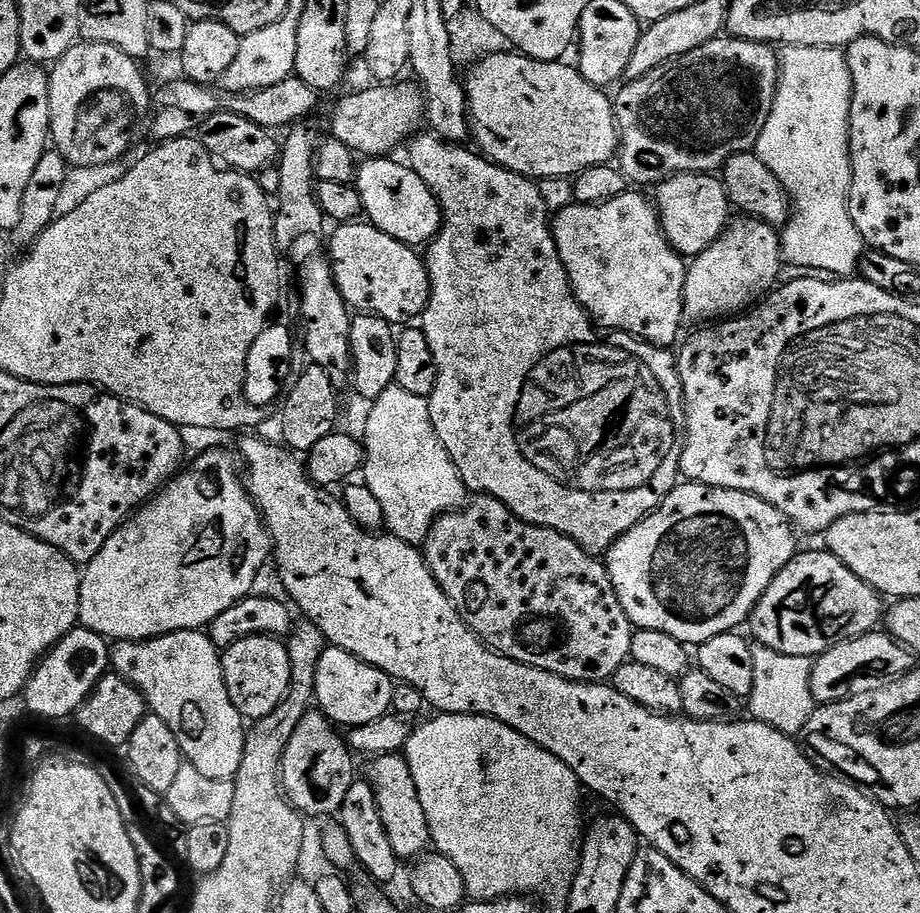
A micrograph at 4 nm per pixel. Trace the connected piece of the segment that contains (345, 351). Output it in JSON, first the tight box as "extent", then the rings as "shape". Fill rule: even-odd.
{"extent":[300,255,353,386],"shape":[[[323,255],[308,260],[300,268],[300,312],[304,315],[304,348],[308,351],[308,360],[313,364],[322,366],[326,374],[332,376],[333,384],[343,386],[349,383],[349,373],[353,371],[352,354],[350,346],[350,330],[353,313],[344,303],[342,294],[332,277],[332,265]]]}

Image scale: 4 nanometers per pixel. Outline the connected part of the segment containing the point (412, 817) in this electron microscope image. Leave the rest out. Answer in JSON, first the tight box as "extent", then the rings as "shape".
{"extent":[366,755,432,862],"shape":[[[403,755],[373,756],[367,761],[366,779],[374,790],[374,798],[378,802],[378,810],[382,814],[382,826],[386,826],[386,838],[390,838],[390,846],[394,846],[394,854],[401,862],[412,862],[425,855],[432,843],[430,826],[426,822],[426,814],[422,811],[422,801],[418,798],[418,786],[414,786],[414,774],[410,774],[410,766]]]}

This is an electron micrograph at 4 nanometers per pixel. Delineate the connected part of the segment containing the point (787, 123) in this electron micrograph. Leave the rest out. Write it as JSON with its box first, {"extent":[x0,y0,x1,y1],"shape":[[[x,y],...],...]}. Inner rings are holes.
{"extent":[756,46,866,278],"shape":[[[788,46],[780,56],[780,85],[776,87],[774,106],[762,134],[758,134],[756,157],[769,168],[770,174],[782,182],[790,201],[788,223],[782,228],[782,260],[804,268],[808,274],[827,274],[832,278],[848,278],[860,267],[866,245],[854,218],[850,218],[848,199],[852,185],[850,158],[850,102],[852,79],[848,57],[839,48],[802,48]]]}

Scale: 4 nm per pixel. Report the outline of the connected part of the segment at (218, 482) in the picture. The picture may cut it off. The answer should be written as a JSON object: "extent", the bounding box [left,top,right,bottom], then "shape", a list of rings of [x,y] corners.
{"extent":[79,452,270,642],"shape":[[[204,452],[192,465],[189,463],[175,478],[168,481],[151,500],[136,509],[120,529],[113,534],[98,550],[98,554],[83,569],[80,578],[80,618],[79,623],[85,628],[94,630],[109,642],[122,640],[153,640],[159,636],[165,636],[171,632],[194,632],[207,629],[218,618],[218,614],[226,614],[230,606],[234,606],[240,600],[253,595],[256,584],[256,575],[260,567],[270,560],[270,537],[264,521],[260,518],[260,511],[252,497],[248,495],[245,481],[242,479],[241,469],[237,461],[228,452]]]}

